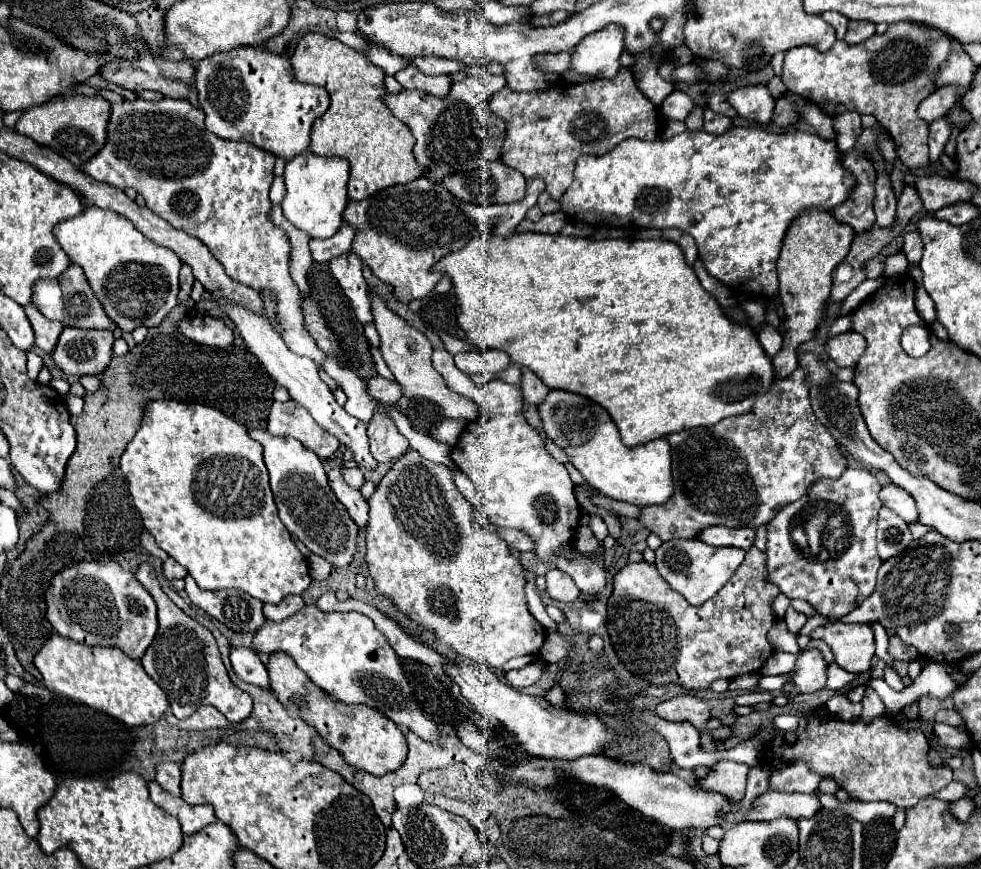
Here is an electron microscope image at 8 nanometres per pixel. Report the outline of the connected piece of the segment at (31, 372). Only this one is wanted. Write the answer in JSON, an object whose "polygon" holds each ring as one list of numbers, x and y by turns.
{"polygon":[[28,351,28,377,30,377,32,381,36,381,40,369,42,369,42,359,40,359,40,355,34,353,34,351]]}

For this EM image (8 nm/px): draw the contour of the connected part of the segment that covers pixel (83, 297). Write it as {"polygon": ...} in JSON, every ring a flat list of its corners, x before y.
{"polygon":[[70,265,60,277,56,279,40,279,32,287,32,303,38,307,38,311,46,319,62,321,66,327,78,327,78,329,108,329,116,331,118,325,112,325,112,319,104,313,104,307,92,293,92,287,88,285,88,279,84,277,84,271,78,265]]}

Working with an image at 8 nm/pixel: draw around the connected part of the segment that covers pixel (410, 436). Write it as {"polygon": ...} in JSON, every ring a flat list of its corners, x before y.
{"polygon":[[392,407,392,411,390,411,390,415,392,415,392,419,396,421,396,427,398,427,398,431,410,441,410,447,414,449,414,451,418,451,420,455,424,455,426,459,432,459,432,461,436,461,436,463,444,463,444,465,448,465,450,469,456,469,456,465,454,465,454,461,450,459,450,445,448,443,442,443,442,441,436,441,436,439,432,439,432,437,428,437,428,435,420,435,418,431,414,431,410,425,408,425,408,421]]}

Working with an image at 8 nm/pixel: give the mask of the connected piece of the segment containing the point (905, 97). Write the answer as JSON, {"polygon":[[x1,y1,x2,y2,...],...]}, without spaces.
{"polygon":[[892,23,884,35,872,35,860,45,850,45,846,41,836,41,836,45,828,53,820,53,814,47,794,47,786,51,784,67,782,67,782,81,788,87,788,91,798,93,812,103,816,103,822,111,826,111,830,117,844,113,844,111,856,111,856,113,870,113,874,115,884,129,892,135,892,141,896,145,896,153,902,159,906,167,926,167,930,163,928,159,928,123,918,119,916,107,922,99,926,99,934,87,930,81,930,71,934,73,940,63,946,61,946,55,950,51,950,37,944,35,938,29,926,29,920,23]]}

